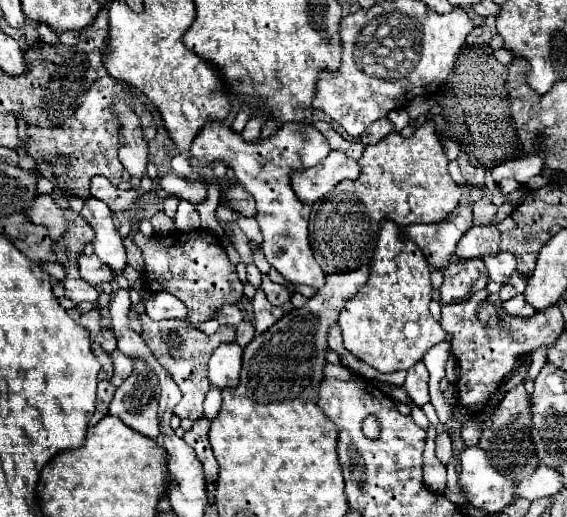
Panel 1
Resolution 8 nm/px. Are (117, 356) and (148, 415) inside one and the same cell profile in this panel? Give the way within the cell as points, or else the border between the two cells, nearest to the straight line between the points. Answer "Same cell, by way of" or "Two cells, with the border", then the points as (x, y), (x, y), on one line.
Two cells, with the border (117, 388), (120, 387), (120, 385), (122, 385), (122, 383), (132, 374), (133, 360)

